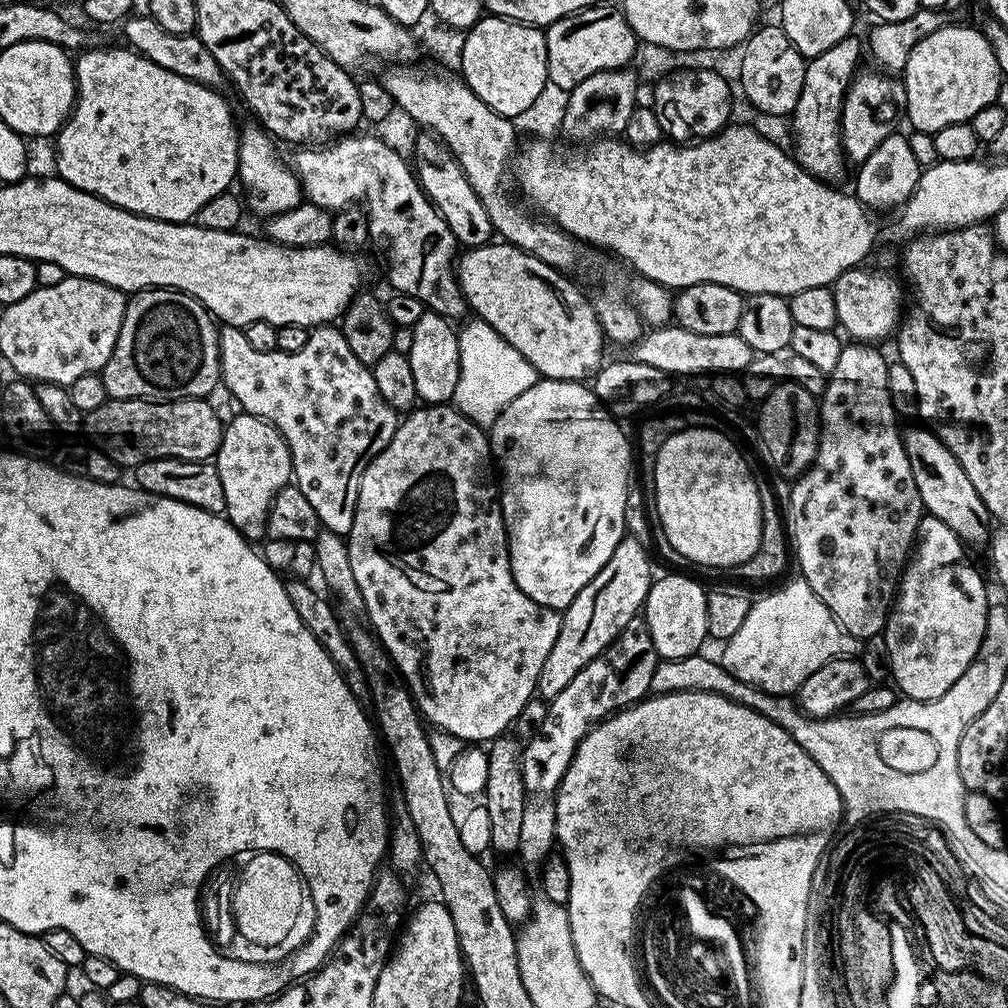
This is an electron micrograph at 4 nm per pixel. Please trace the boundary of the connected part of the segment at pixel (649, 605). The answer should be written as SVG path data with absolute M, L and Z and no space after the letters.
M664 576L653 583L644 600L642 619L648 623L654 650L661 660L697 655L709 639L706 626L706 588L688 576Z

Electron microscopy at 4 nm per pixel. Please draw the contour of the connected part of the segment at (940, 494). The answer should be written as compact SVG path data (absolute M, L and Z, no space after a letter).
M920 427L924 428L912 428L909 432L907 429L903 437L906 458L910 458L910 474L914 474L914 486L918 486L925 513L941 519L963 545L987 545L994 521L986 510L986 502L978 498L978 490L974 490L970 478L966 478L966 470L962 470L958 458L950 454L950 450L938 439L931 427Z

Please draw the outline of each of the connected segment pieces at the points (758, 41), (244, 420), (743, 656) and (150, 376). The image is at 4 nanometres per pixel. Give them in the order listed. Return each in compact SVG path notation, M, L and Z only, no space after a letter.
M775 23L757 27L742 45L744 53L740 56L740 88L744 96L760 112L768 116L791 117L798 106L798 98L802 98L802 82L806 82L806 58L786 38L786 34Z
M245 411L239 415L225 423L214 463L218 478L222 478L222 494L226 494L223 515L245 541L260 542L268 530L268 511L274 498L292 480L292 459L273 424Z
M803 578L788 583L786 586L753 601L750 613L746 614L741 629L734 637L723 643L720 661L724 669L729 670L736 678L751 685L758 686L763 692L791 695L810 676L831 660L852 658L861 651L861 641L852 637L849 632L830 614L825 603L813 592L813 588Z
M145 288L124 305L122 326L112 356L102 369L104 385L114 400L202 400L221 387L220 333L217 321L202 302L177 288Z

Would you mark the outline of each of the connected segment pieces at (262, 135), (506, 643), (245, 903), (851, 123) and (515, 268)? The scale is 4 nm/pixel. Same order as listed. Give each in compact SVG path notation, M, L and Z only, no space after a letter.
M253 126L239 133L238 184L244 187L246 204L263 218L271 218L302 203L300 179L282 157L276 153L277 141L259 126Z
M420 406L405 416L408 417L405 420L403 417L397 423L394 438L390 438L388 445L370 461L362 474L362 486L358 486L358 502L354 510L352 529L346 537L350 567L354 569L358 590L362 590L364 612L369 620L367 623L377 640L384 645L389 658L396 663L396 668L404 677L404 683L412 693L412 699L415 700L421 717L429 725L432 723L433 729L454 734L462 741L491 742L511 729L508 727L519 718L520 711L528 704L528 699L537 695L538 674L542 674L542 662L546 662L546 654L550 654L560 633L561 613L555 608L547 608L534 602L534 598L530 598L514 582L508 553L508 526L500 508L498 476L494 471L489 433L470 422L470 418L466 418L452 406Z
M260 856L256 858L238 888L236 894L236 918L232 914L232 928L236 933L246 938L252 938L256 942L249 942L263 956L272 952L272 942L282 940L289 928L294 924L294 916L300 902L300 886L294 876L294 870L276 856Z
M884 70L857 71L844 96L844 109L840 112L840 144L845 159L854 166L864 164L866 158L878 148L885 138L897 135L896 128L905 123L908 107L903 79Z
M489 242L469 248L459 257L456 278L469 309L502 334L502 338L506 338L506 342L510 342L510 346L514 346L514 350L518 350L518 354L522 354L522 358L526 358L543 379L584 382L601 367L605 359L606 337L596 317L596 307L591 299L588 301L580 293L578 285L571 284L576 282L557 268L546 266L546 262L515 248L513 244Z

